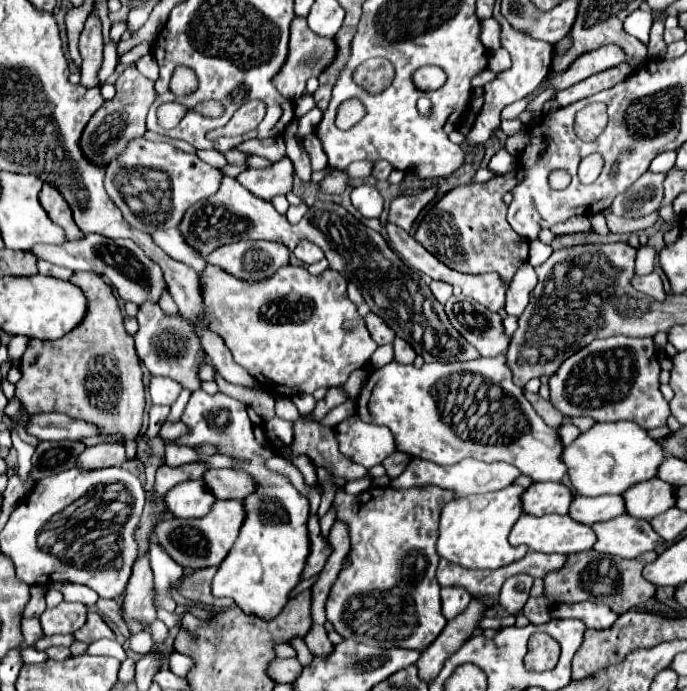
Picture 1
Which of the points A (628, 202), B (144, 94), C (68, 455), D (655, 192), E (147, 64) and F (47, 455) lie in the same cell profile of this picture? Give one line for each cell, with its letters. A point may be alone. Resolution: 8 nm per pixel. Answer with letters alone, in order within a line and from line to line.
A D
B
C F
E

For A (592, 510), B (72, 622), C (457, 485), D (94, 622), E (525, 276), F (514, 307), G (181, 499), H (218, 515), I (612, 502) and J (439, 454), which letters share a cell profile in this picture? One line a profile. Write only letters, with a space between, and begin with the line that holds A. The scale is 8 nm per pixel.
A I
B
C
D
E F
G
H
J

